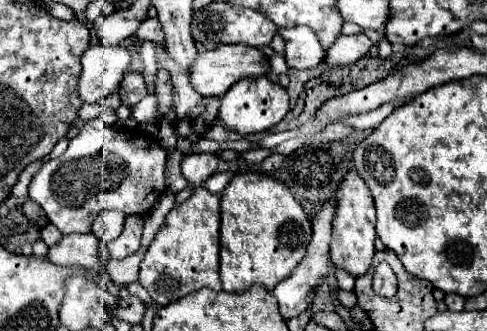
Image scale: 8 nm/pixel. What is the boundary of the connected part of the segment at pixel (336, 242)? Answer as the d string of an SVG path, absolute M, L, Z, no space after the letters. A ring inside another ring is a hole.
M350 171L346 173L346 177L342 179L338 187L338 207L336 207L336 217L332 223L332 243L330 243L334 267L344 267L344 271L348 271L354 277L368 273L372 265L372 257L376 253L374 225L376 225L376 209L374 209L374 199L370 195L370 189L360 179L358 173Z

